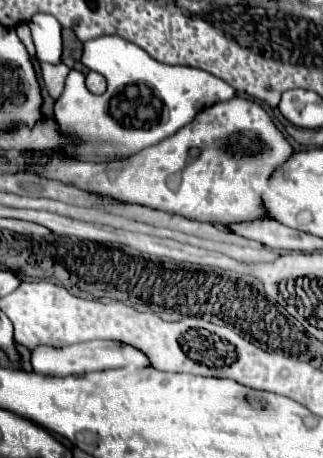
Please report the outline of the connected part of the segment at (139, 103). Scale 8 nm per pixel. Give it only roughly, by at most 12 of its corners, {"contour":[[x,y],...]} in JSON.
{"contour":[[118,35],[80,61],[108,89],[54,109],[86,161],[134,155],[236,95]]}

